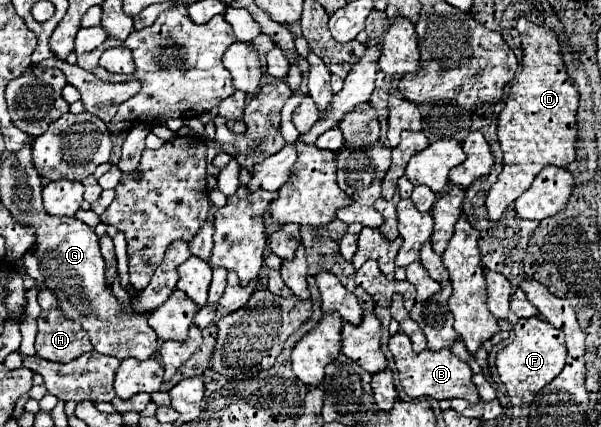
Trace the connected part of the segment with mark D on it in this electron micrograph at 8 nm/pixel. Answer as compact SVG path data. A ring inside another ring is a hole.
M518 18L516 28L522 38L524 58L516 84L510 88L506 108L498 118L498 140L504 152L504 168L486 198L490 220L500 220L504 210L530 188L532 180L544 166L552 164L564 168L576 158L576 110L580 94L566 72L560 42L552 30L536 26L526 18Z

